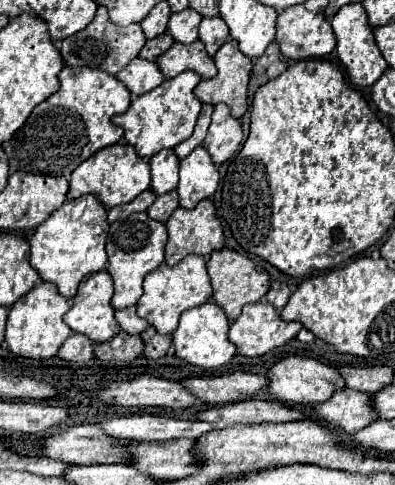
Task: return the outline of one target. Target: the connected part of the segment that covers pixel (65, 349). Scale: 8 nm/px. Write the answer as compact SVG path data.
M71 334L63 346L59 348L59 354L57 354L61 360L67 360L67 362L77 362L77 364L83 364L87 360L93 358L93 342L83 336L83 334Z

